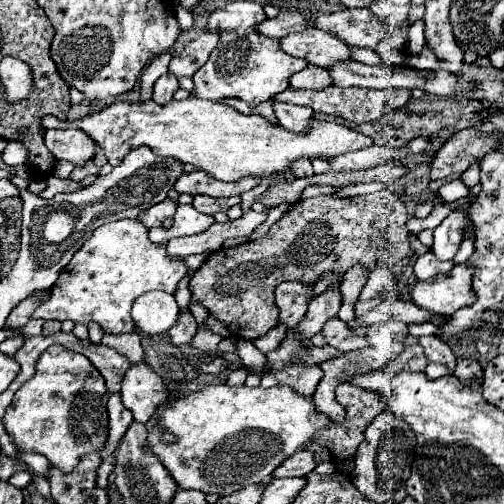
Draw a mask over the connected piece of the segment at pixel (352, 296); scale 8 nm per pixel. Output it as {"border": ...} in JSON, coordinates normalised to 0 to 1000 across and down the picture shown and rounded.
{"border":[[[708,522],[708,526],[700,526],[688,542],[685,542],[685,550],[681,550],[681,558],[677,558],[677,585],[681,585],[681,601],[692,601],[692,597],[708,597],[712,593],[712,581],[716,581],[716,573],[720,573],[720,565],[728,562],[728,534],[716,526],[716,522]]]}

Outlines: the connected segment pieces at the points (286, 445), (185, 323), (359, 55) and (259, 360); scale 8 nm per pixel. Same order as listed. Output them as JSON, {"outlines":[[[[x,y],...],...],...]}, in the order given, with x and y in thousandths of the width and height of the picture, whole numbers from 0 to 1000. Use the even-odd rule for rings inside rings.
{"outlines":[[[[407,764],[399,776],[347,792],[315,823],[312,839],[292,855],[288,891],[304,899],[315,919],[335,935],[343,954],[359,970],[383,970],[403,978],[458,982],[478,966],[526,954],[542,931],[550,931],[573,903],[601,887],[653,831],[625,819],[617,788],[589,784],[577,768],[454,768],[454,764]],[[323,859],[339,859],[343,875],[327,875]]],[[[355,617],[355,633],[343,645],[343,653],[331,657],[331,665],[339,669],[343,685],[375,685],[387,657],[391,657],[391,641],[379,629],[379,617]]],[[[700,93],[696,101],[698,119],[728,127],[728,129],[750,129],[758,127],[754,113],[734,97],[718,93]]],[[[472,673],[468,681],[468,694],[478,718],[502,732],[502,736],[512,736],[530,714],[528,706],[500,685],[498,677]]]]}

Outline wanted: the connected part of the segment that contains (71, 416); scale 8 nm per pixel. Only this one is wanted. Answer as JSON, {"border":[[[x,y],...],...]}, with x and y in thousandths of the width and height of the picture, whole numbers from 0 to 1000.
{"border":[[[101,685],[85,704],[77,708],[69,724],[69,744],[38,768],[30,780],[22,804],[10,815],[10,847],[26,875],[34,879],[38,895],[69,895],[97,911],[101,923],[117,927],[121,935],[145,935],[145,927],[157,919],[161,903],[177,895],[200,895],[212,863],[212,772],[200,744],[192,744],[192,732],[169,712],[161,700],[145,700],[129,692],[125,685]]]}

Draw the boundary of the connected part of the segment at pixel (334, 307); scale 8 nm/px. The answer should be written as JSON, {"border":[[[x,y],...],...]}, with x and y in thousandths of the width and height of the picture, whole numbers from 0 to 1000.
{"border":[[[649,573],[641,585],[617,593],[605,633],[597,633],[597,641],[585,649],[593,673],[613,673],[625,661],[633,661],[641,653],[641,645],[669,625],[673,609],[677,609],[673,577]]]}

